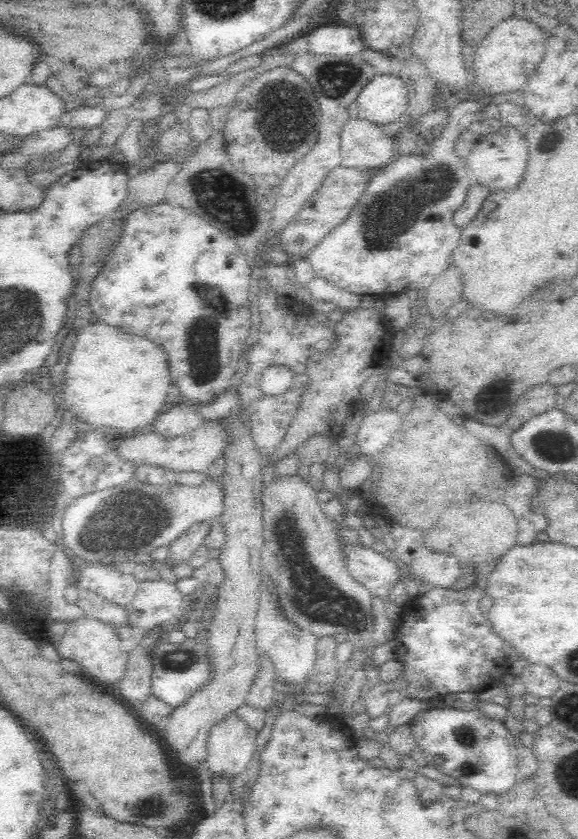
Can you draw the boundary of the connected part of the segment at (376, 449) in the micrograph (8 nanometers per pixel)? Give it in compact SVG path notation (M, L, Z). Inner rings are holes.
M382 405L372 414L365 416L357 431L357 441L361 455L377 455L392 440L394 432L402 426L402 414L396 408Z

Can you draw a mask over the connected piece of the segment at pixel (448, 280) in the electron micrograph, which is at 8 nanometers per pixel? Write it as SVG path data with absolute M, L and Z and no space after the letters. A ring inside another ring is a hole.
M456 263L449 264L446 270L430 284L426 300L434 316L446 314L446 310L462 298L465 276Z

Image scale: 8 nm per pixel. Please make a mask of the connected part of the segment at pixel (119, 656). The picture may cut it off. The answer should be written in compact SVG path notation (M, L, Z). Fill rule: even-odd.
M76 616L72 618L70 624L67 622L58 627L56 636L62 636L62 638L56 638L55 642L58 644L54 644L58 650L57 654L62 656L61 659L76 660L85 673L107 686L116 685L122 679L129 654L122 650L123 639L112 624L90 616L82 616L82 618ZM60 630L62 632L66 630L66 632L62 634Z

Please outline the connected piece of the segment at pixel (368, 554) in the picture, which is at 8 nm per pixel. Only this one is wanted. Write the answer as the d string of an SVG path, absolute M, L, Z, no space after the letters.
M357 544L349 546L345 552L349 571L356 580L366 584L373 596L386 596L394 584L400 580L400 568L392 560L390 553L382 553L373 548L360 547Z

